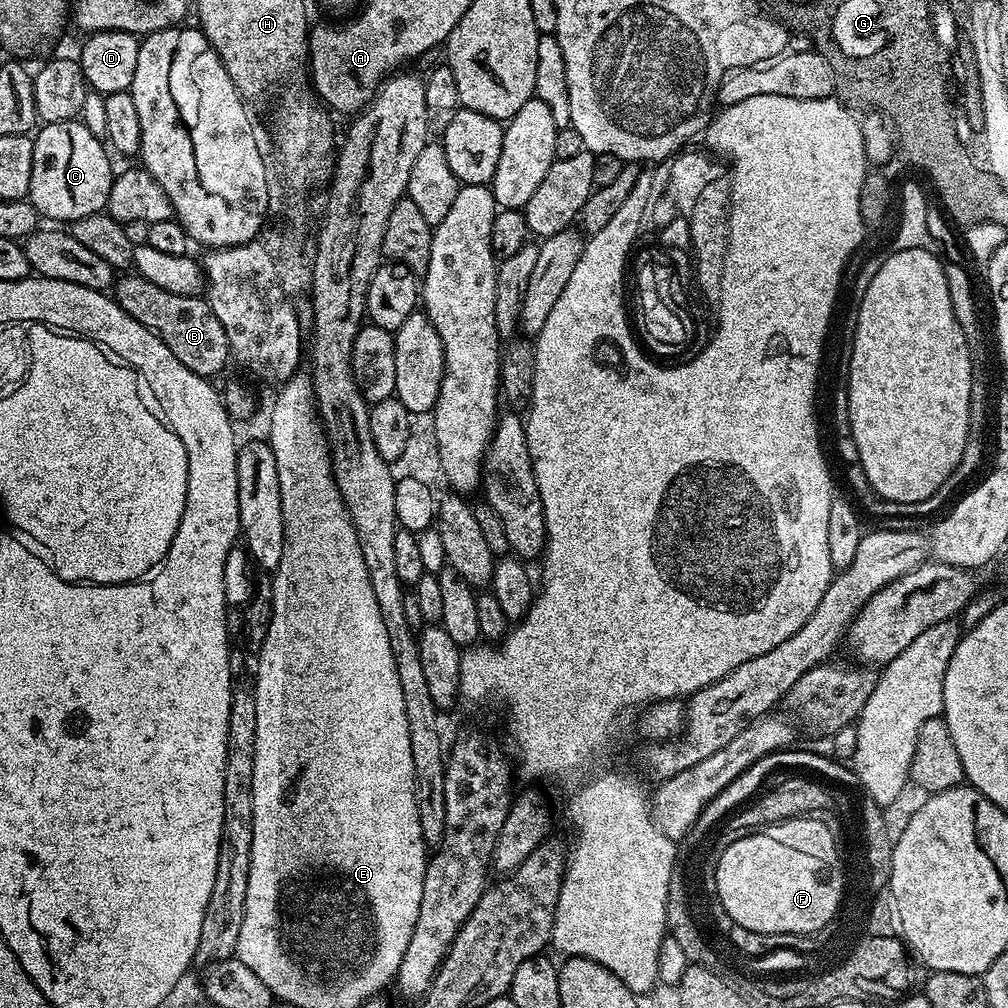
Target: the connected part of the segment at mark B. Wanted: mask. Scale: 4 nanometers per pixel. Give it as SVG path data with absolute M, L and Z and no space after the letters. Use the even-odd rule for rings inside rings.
M124 274L115 281L114 299L134 322L142 322L166 346L170 346L170 354L182 362L194 374L205 378L216 378L216 375L230 363L230 349L226 330L222 330L222 322L214 318L214 310L210 310L207 299L200 296L183 296L170 294L170 290L162 290L162 286L154 286L154 282L146 282L146 278L135 274Z

